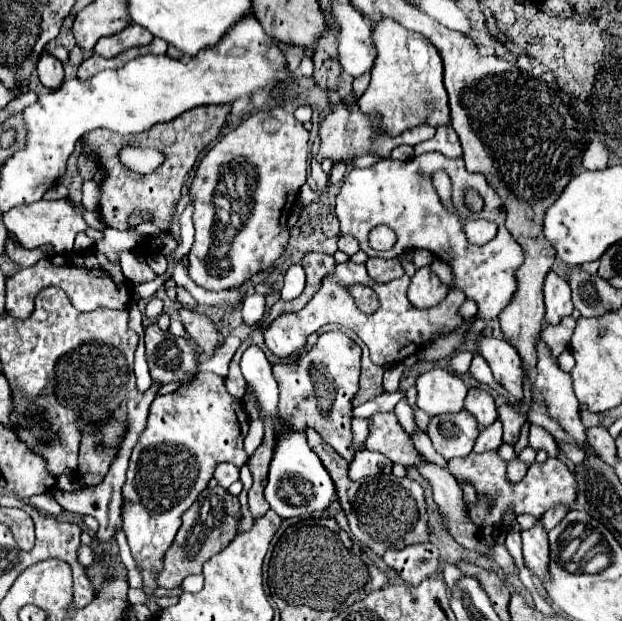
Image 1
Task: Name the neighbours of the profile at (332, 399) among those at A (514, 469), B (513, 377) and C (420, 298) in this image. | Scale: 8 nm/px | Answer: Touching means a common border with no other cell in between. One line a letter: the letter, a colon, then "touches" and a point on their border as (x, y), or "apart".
A: apart
B: apart
C: apart

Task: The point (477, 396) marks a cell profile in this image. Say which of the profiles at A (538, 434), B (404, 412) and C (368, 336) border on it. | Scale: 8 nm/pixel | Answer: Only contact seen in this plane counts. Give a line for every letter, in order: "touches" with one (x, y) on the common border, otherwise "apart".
A: apart
B: apart
C: apart

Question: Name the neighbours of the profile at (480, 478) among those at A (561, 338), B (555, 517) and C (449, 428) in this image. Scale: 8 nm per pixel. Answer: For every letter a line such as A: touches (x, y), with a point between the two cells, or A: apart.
A: apart
B: touches (554, 507)
C: touches (461, 457)

